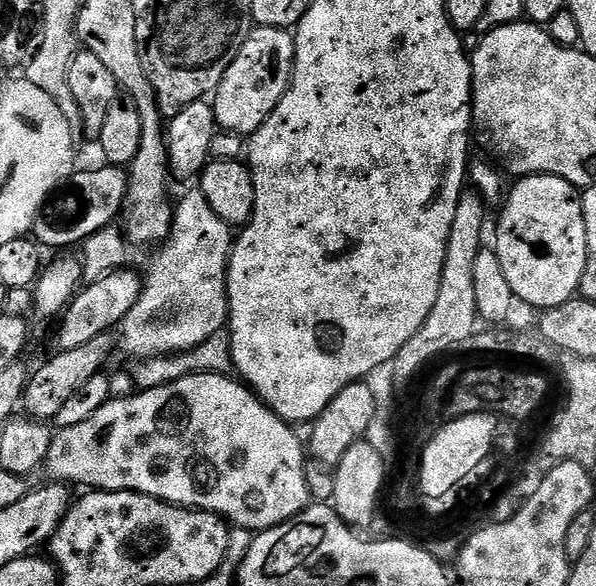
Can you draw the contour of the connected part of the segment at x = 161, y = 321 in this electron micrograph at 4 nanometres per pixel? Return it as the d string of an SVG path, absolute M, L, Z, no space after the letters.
M198 187L186 192L173 208L171 232L149 261L138 301L123 319L120 326L122 345L134 359L173 355L194 349L216 334L221 334L228 322L229 301L227 273L232 253L234 233L222 221Z

